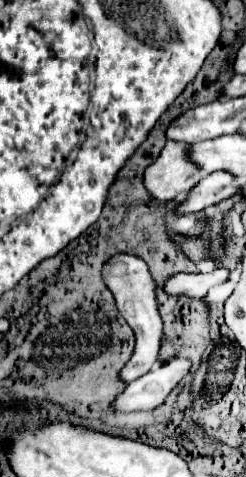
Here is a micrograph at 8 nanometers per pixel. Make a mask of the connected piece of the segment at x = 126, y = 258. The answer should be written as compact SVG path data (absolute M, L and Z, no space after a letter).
M113 254L105 264L103 264L103 282L105 286L113 292L117 298L117 308L125 322L133 328L137 346L133 352L133 358L127 362L127 366L121 370L121 378L125 382L131 382L145 372L149 372L157 360L159 352L159 340L161 340L161 316L157 312L157 302L155 302L155 282L151 280L151 274L147 270L147 264L133 256L133 254Z

